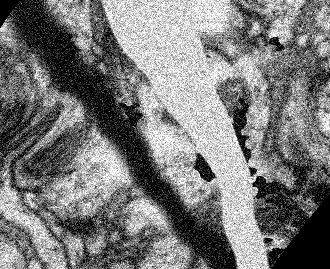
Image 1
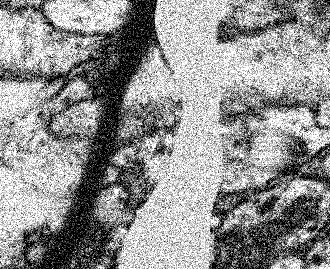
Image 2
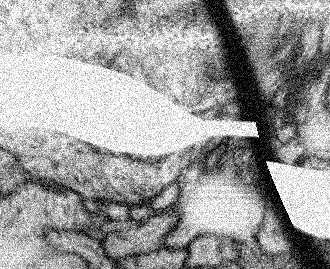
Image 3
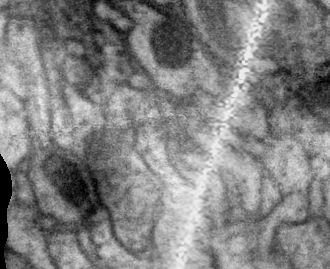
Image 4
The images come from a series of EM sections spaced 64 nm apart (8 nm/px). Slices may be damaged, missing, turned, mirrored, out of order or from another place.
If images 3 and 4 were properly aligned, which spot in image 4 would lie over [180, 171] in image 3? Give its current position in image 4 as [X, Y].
[171, 165]

